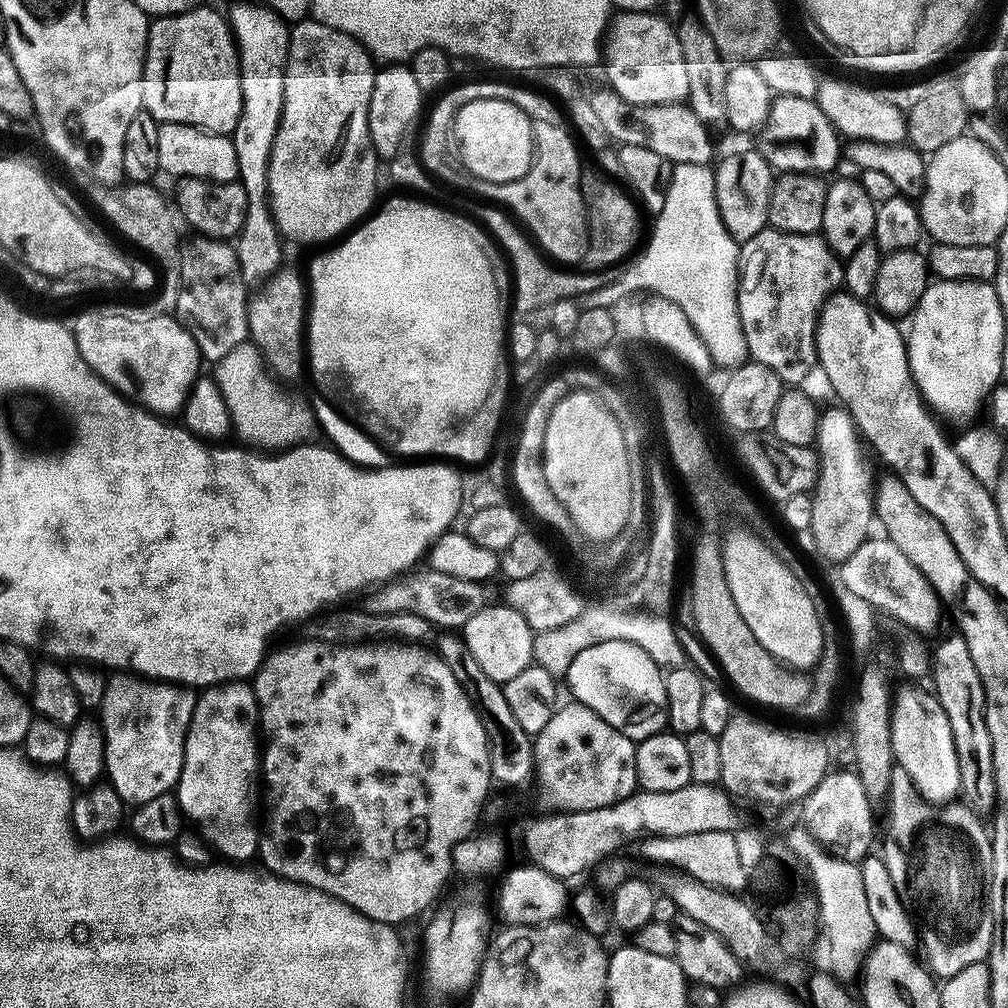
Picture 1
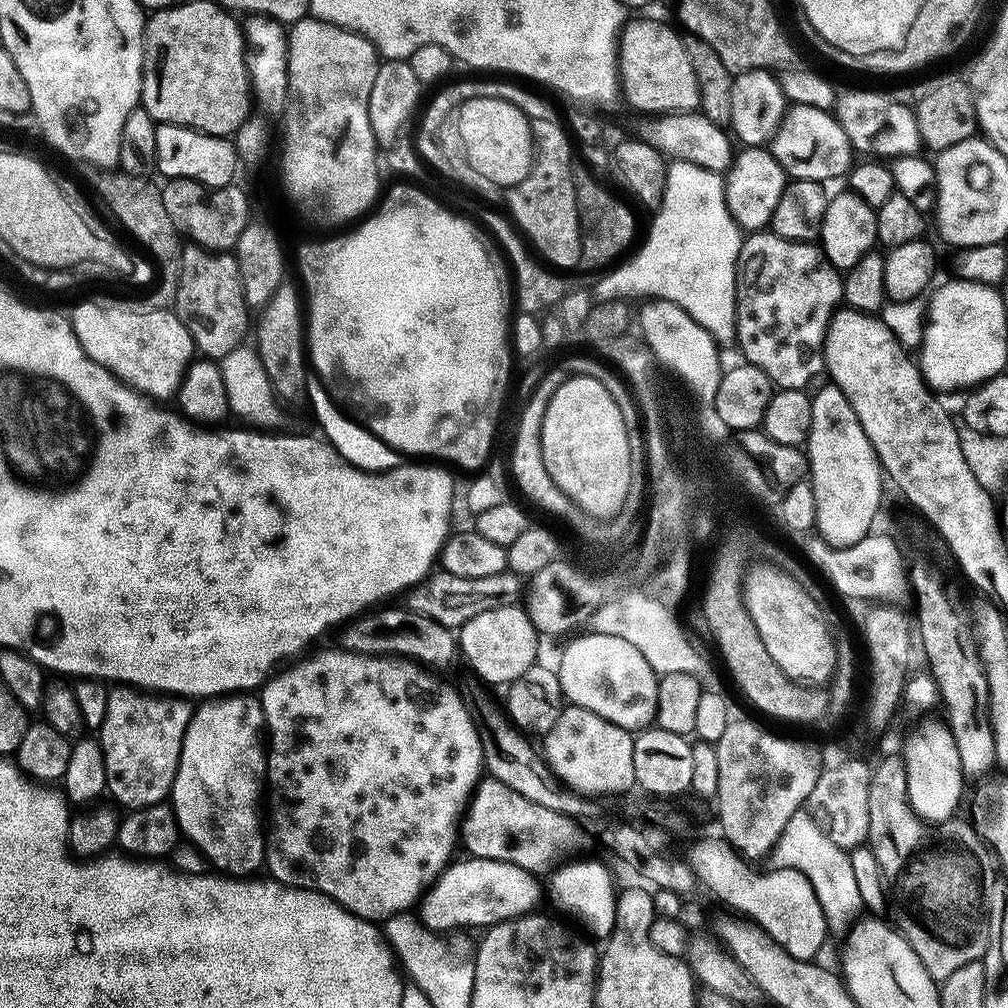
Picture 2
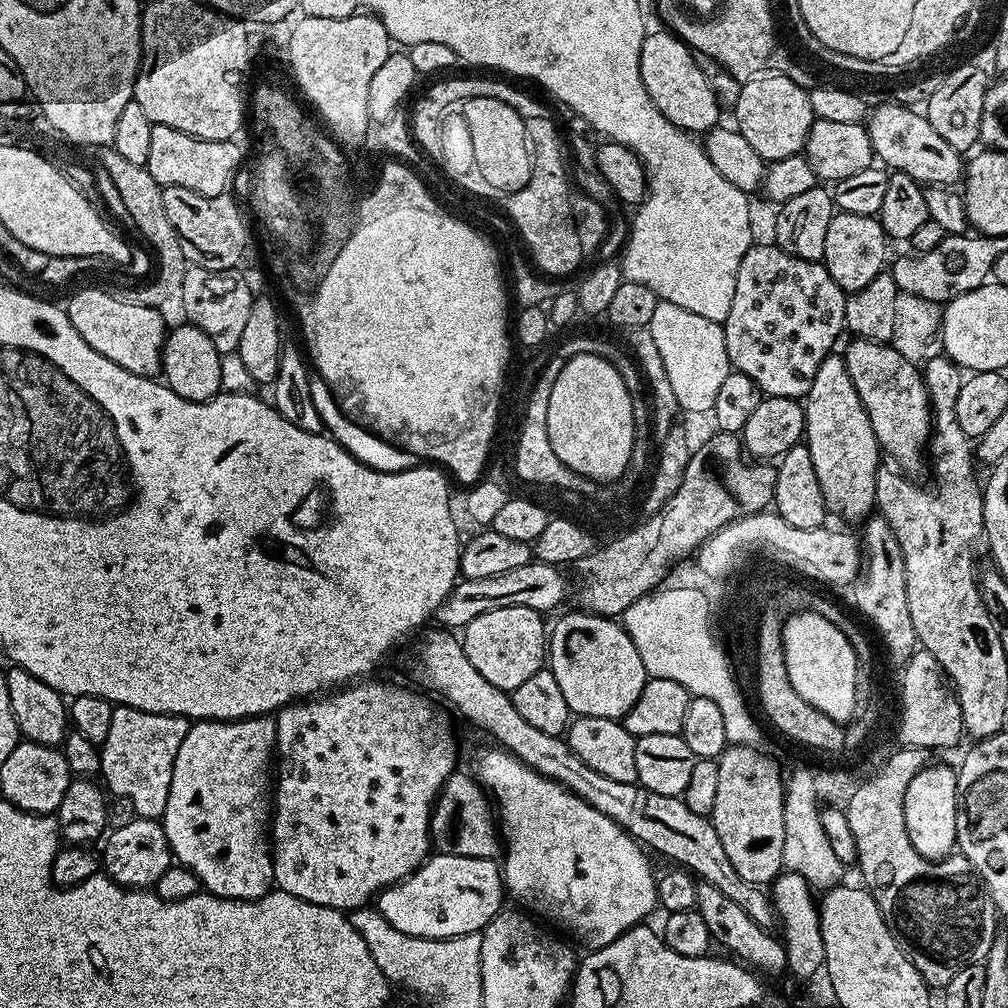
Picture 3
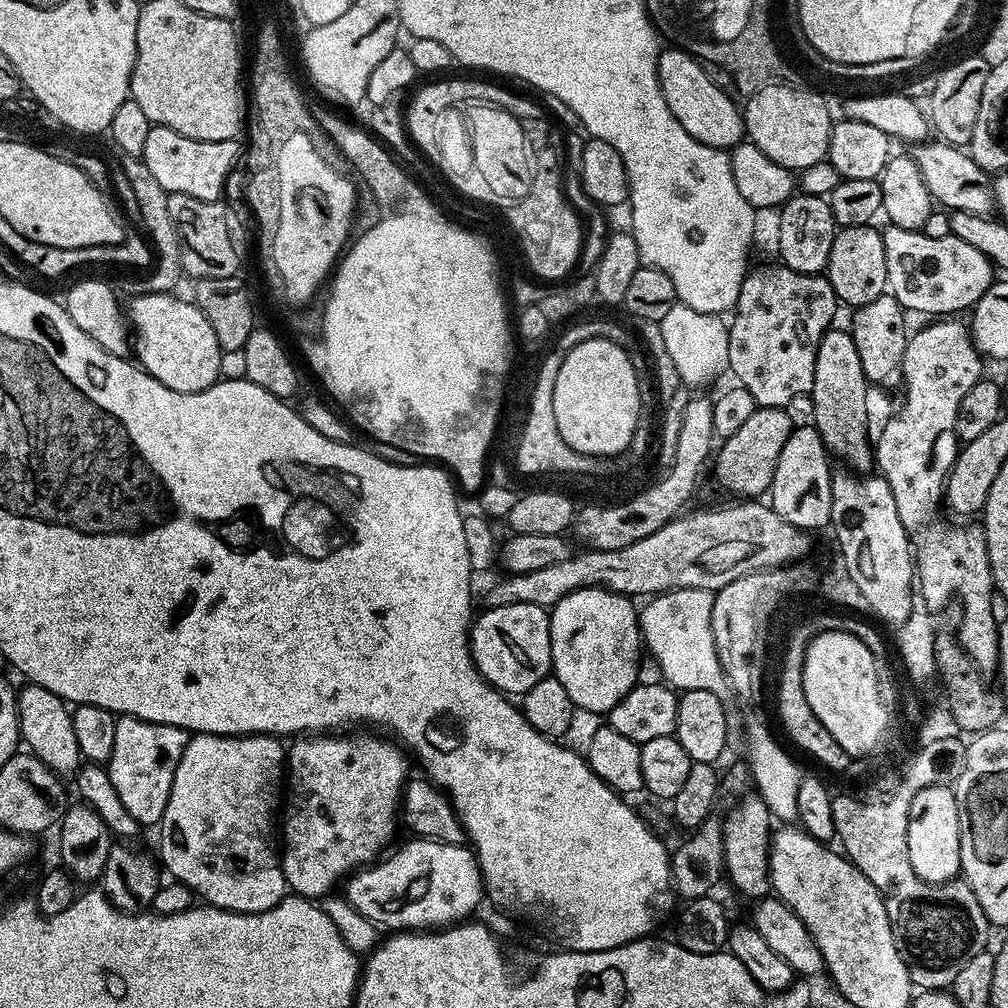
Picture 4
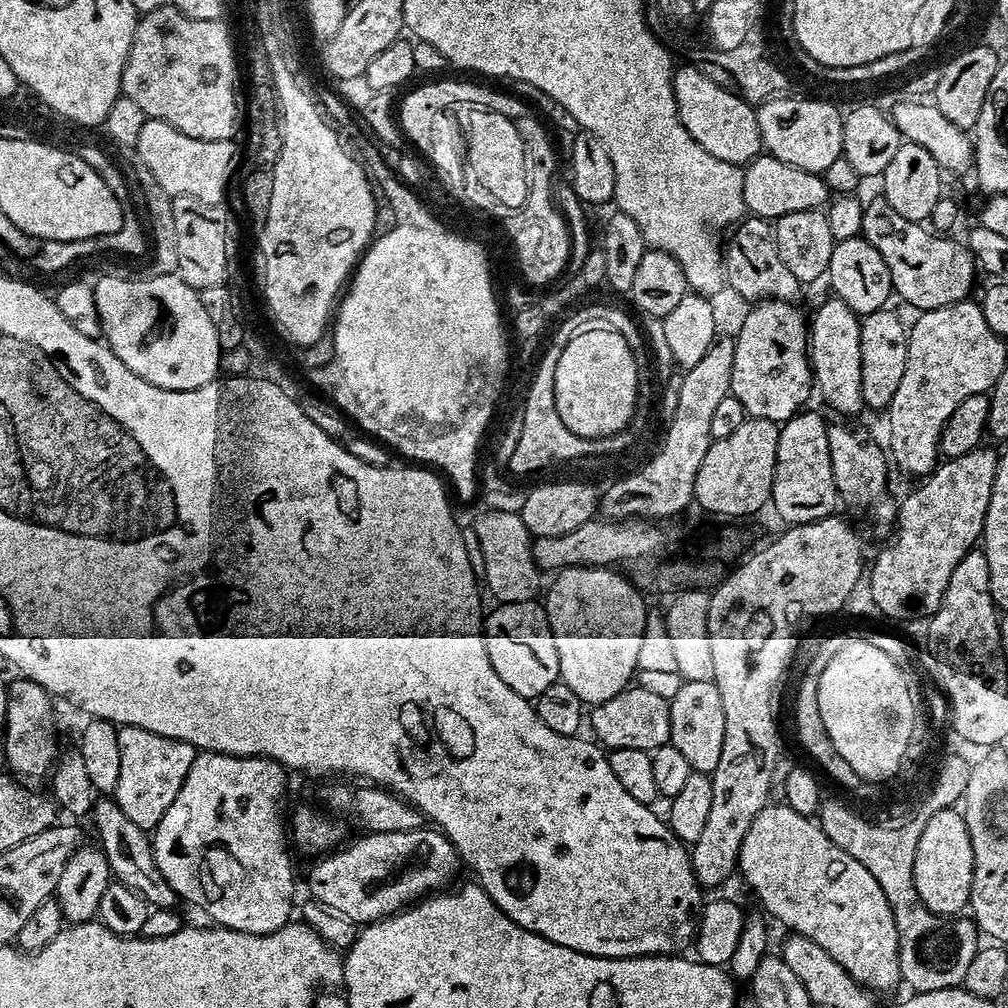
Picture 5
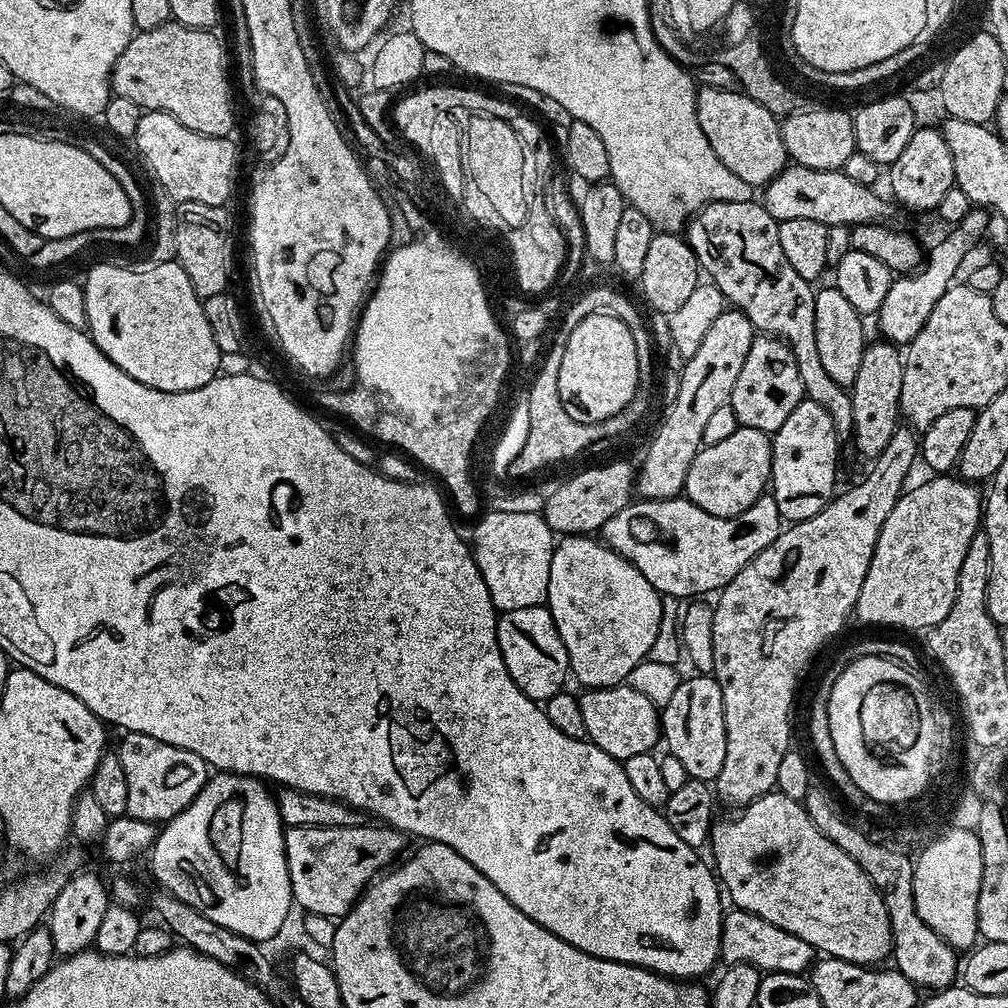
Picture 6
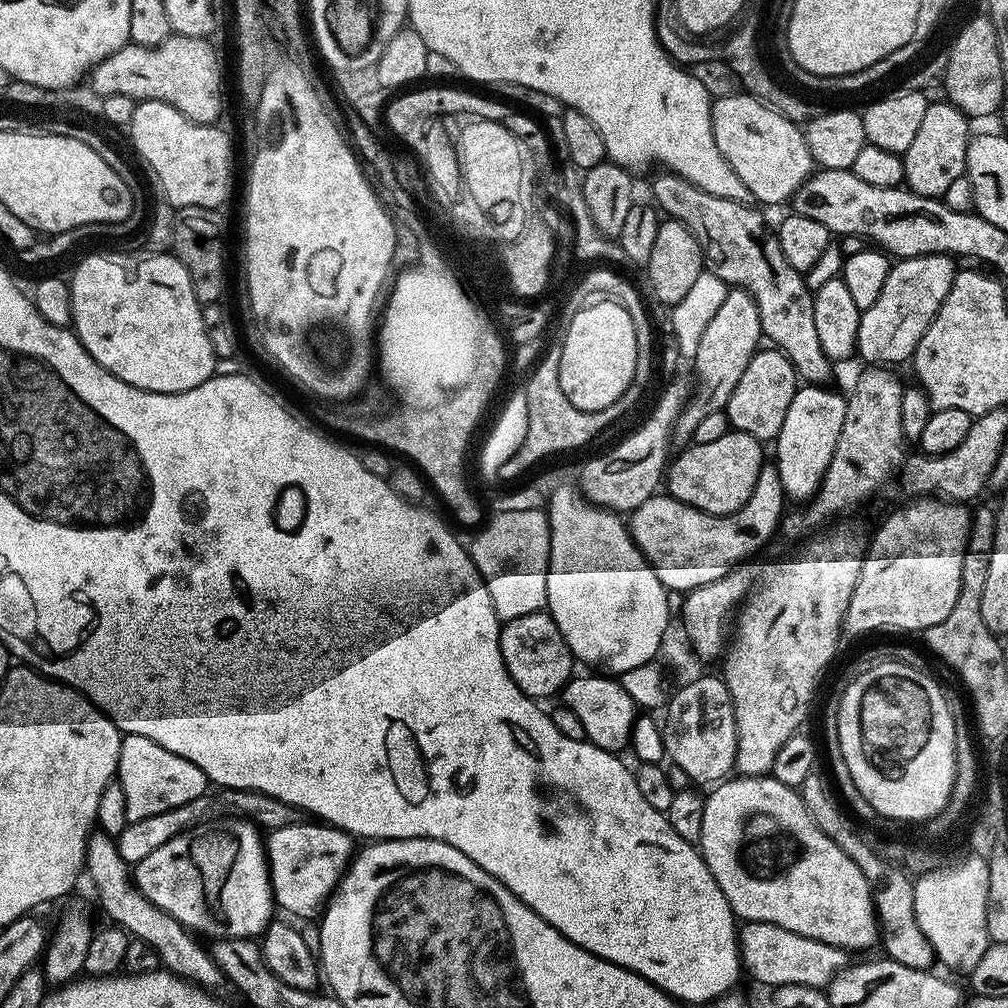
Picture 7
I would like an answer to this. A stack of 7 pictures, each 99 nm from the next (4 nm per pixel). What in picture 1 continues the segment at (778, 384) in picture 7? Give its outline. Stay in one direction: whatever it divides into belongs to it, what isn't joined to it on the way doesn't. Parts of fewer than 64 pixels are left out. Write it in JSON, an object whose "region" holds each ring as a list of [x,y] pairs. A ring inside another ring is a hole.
{"region":[[[765,226],[754,238],[739,245],[739,280],[737,282],[737,312],[748,343],[748,356],[755,363],[778,374],[785,385],[800,386],[814,368],[816,359],[816,318],[820,305],[844,283],[844,265],[841,257],[824,241],[823,235],[780,232]]]}

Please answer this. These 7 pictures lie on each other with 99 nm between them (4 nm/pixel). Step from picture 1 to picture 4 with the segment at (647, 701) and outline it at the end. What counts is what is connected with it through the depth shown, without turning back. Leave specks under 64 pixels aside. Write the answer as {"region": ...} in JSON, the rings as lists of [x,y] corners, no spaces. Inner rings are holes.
{"region":[[[588,587],[569,592],[551,609],[548,625],[552,643],[552,672],[555,680],[566,686],[566,694],[570,694],[577,709],[607,714],[637,683],[636,659],[640,656],[640,650],[642,652],[642,637],[638,608],[631,602],[627,595],[609,591],[605,587]]]}

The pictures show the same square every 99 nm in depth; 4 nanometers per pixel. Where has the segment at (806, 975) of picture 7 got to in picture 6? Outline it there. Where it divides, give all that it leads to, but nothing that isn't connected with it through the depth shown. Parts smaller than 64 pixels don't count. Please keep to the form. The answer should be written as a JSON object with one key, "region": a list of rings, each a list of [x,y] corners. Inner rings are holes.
{"region":[[[733,907],[724,913],[720,960],[725,965],[749,964],[760,969],[764,974],[781,972],[782,974],[801,975],[811,969],[814,963],[814,949],[810,942],[802,942],[802,938],[766,922],[766,918]]]}

